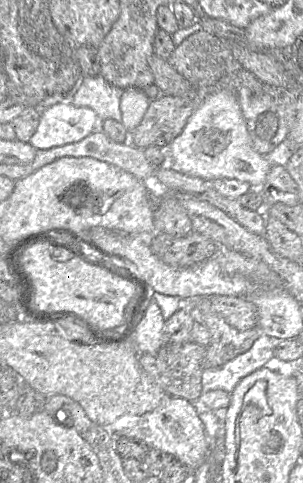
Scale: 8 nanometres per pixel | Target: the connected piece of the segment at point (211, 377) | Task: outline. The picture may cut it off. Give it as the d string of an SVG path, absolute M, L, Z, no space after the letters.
M261 333L252 347L226 362L222 366L204 368L202 371L202 393L223 390L231 393L244 377L254 371L275 364L274 347L277 338Z

